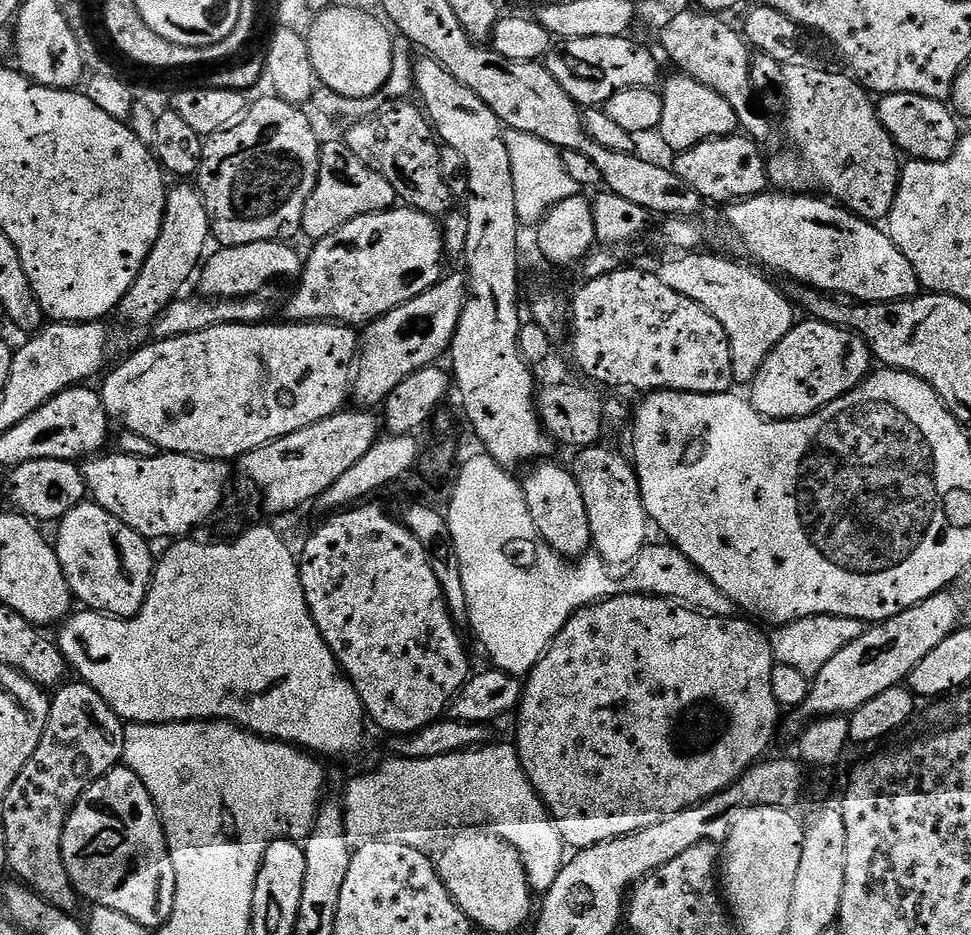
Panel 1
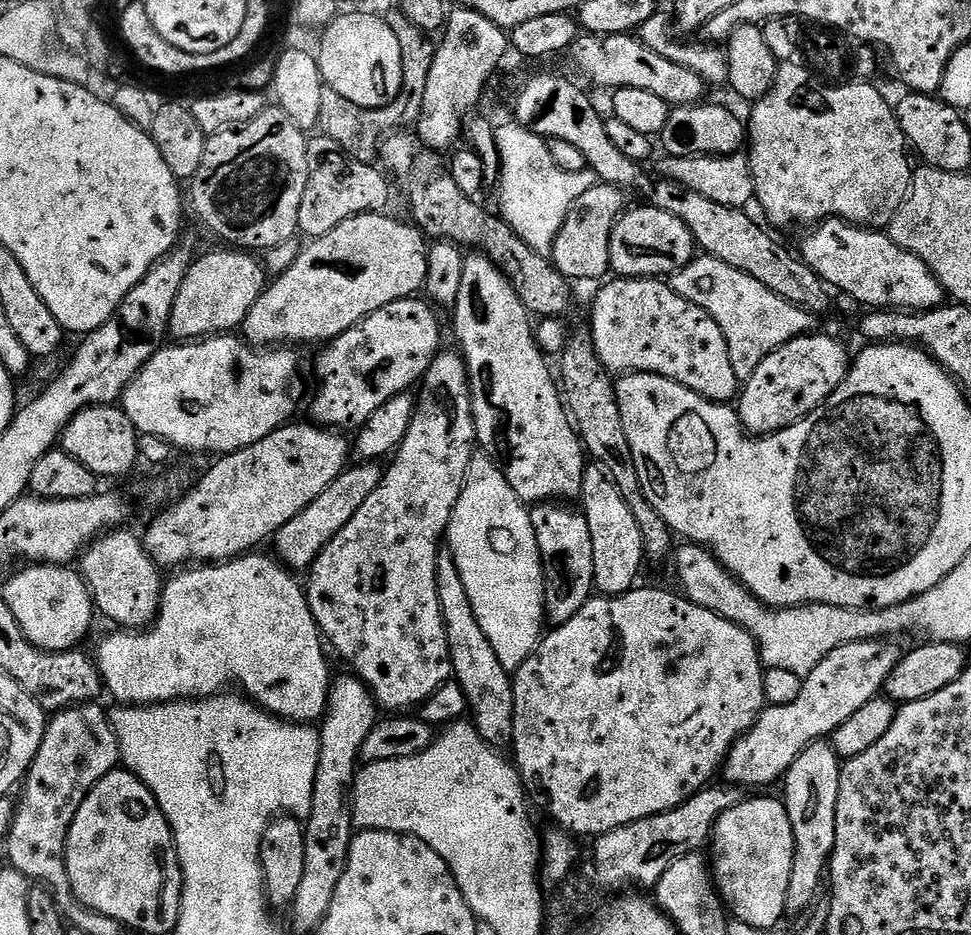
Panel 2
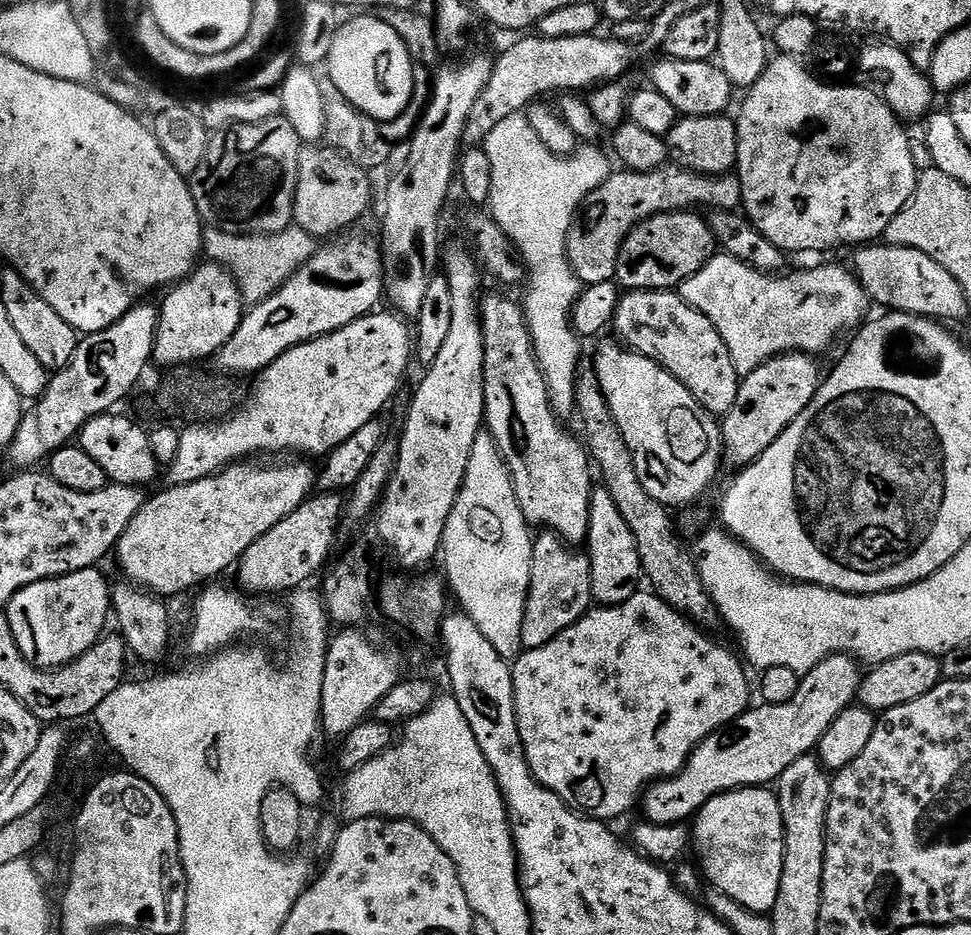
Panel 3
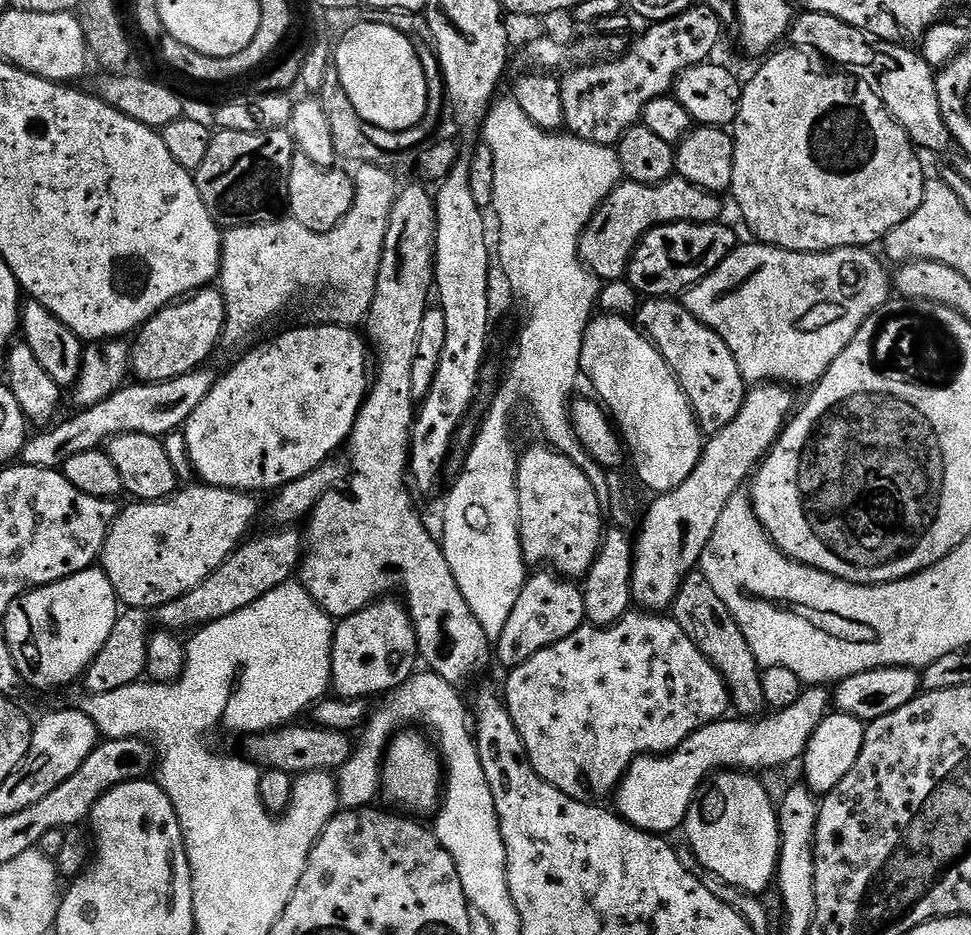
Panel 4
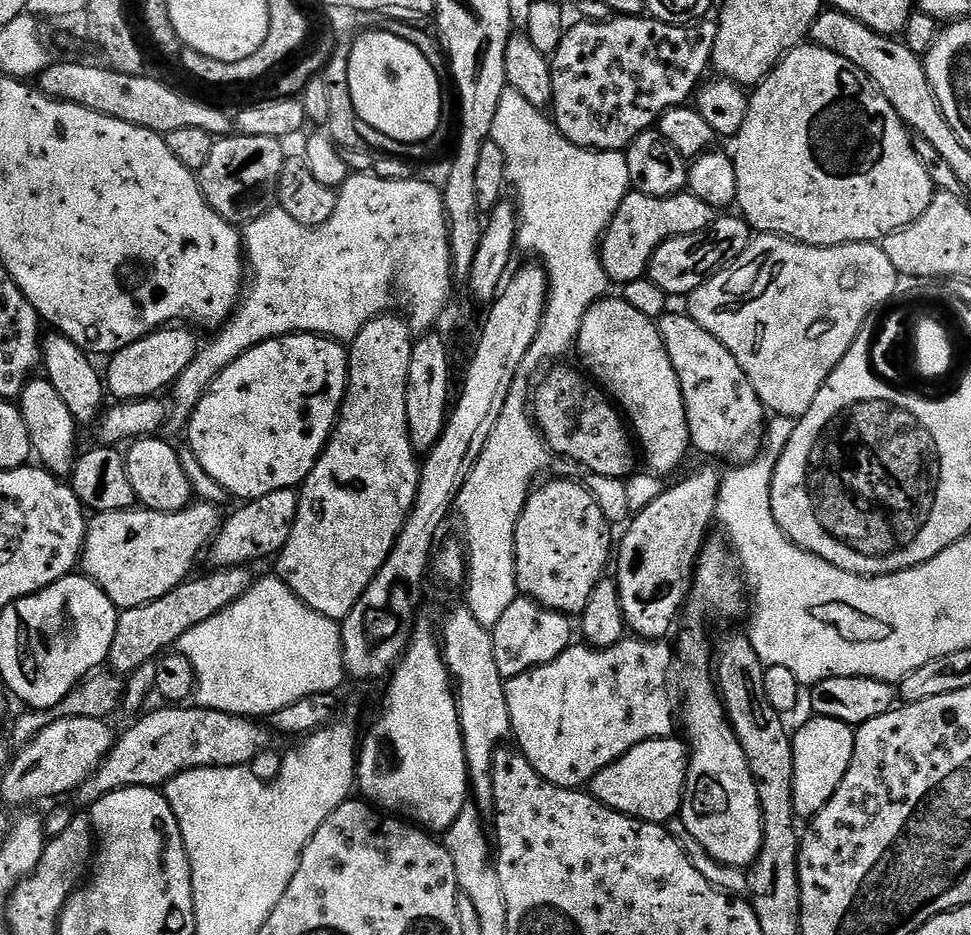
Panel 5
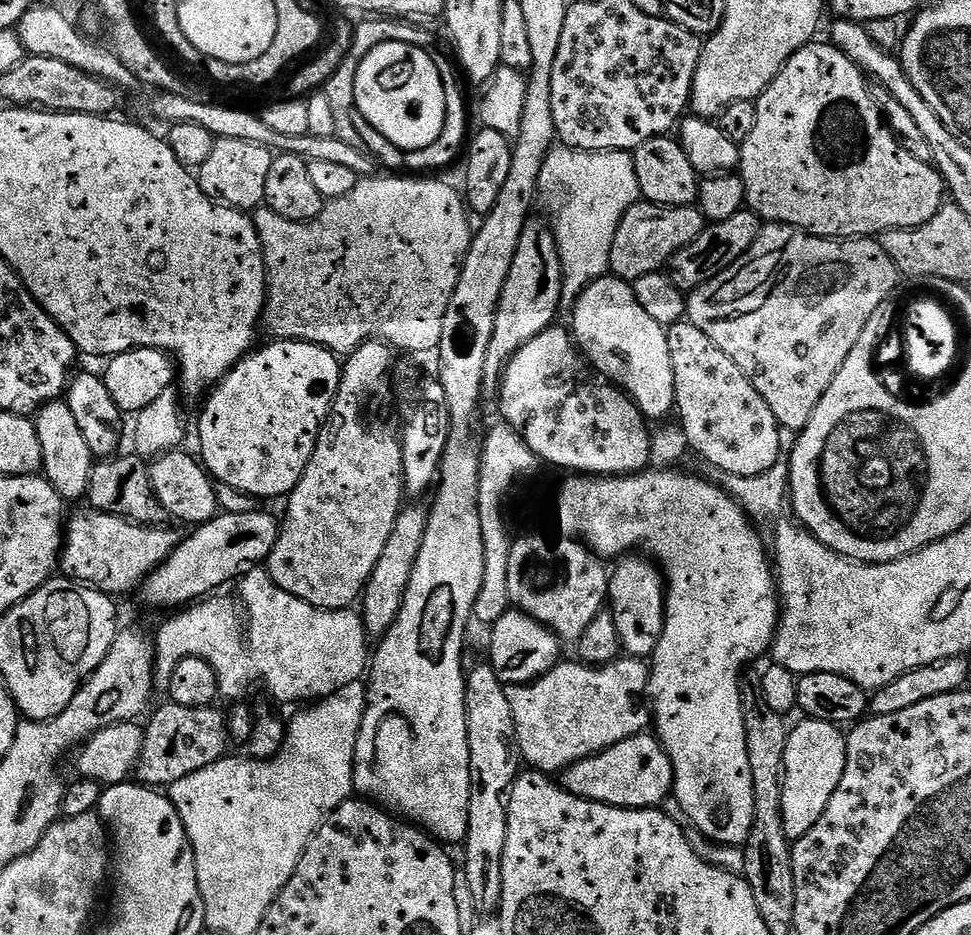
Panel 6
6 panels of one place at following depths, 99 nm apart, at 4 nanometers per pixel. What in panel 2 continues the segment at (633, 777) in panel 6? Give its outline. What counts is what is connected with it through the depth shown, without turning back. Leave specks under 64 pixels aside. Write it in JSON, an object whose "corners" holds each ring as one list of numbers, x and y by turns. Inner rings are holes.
{"corners":[[881,638,879,640,859,640,858,642,850,642,838,646,834,650,830,650,830,654,826,654,826,658,822,658,822,662,818,662,818,666,814,666,814,670,809,676,803,677,804,685,801,692,798,693,798,698,794,698,794,702,790,702,790,706,768,706,761,712,760,716,754,722,754,726,747,734,740,736,734,743,732,748,728,751,728,758,722,765,722,776,727,783,733,786,739,786,741,789,760,788,756,790,764,790,767,784,783,781,785,774,790,770,790,766,794,762,794,758,798,758,798,754,802,754,802,750,806,750,806,746,810,746,815,740,823,740,831,737,834,730,838,730,838,726,842,726,842,722,846,722,846,718,850,718,859,710,861,706,866,706,866,702,877,699,884,692,884,683,890,678,890,674,894,670,894,666,902,655,902,648,899,648,897,641,892,638]]}

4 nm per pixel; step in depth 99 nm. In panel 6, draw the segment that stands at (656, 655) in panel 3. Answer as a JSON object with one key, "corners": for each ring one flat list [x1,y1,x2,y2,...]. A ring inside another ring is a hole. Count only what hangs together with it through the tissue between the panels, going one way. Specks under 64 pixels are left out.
{"corners":[[640,658,623,659,605,668,587,668,584,664,560,662,539,680,531,684,514,684,508,688,510,714,516,727,516,746,525,765,545,774,560,774,595,752,606,750,631,736,641,735,647,729,644,728,647,724,649,727,650,712,646,707,649,665]]}

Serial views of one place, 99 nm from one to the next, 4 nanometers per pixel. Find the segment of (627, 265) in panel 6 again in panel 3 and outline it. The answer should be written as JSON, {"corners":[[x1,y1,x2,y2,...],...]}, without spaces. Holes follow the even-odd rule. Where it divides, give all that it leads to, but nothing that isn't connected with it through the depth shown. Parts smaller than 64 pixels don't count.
{"corners":[[673,163,653,172,616,170,580,203,566,238,568,262,581,285,606,282,616,275,618,250,622,250,622,242,626,242,628,235,642,221,663,212,702,210,700,208,735,212,741,205,742,186,740,177,735,174,707,176,679,168]]}

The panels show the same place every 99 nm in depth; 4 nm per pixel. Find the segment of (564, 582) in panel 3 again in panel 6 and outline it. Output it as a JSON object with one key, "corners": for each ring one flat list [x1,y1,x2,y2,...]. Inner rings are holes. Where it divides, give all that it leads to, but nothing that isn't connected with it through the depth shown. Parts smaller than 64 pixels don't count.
{"corners":[[509,610,498,618,498,622,491,625,492,632,492,657,490,663,494,674,506,686,514,684,531,684,534,680,546,675,551,668,556,667,560,656,561,639,555,632,551,632,544,624,527,616,519,610]]}

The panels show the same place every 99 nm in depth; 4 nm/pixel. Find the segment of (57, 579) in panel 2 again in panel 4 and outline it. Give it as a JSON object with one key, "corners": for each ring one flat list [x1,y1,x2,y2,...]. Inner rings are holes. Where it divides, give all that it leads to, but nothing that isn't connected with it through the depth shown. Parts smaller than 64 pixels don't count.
{"corners":[[96,566,25,592,2,617,2,630,6,634,8,649,21,681,32,688,64,688,75,680,77,683,92,665,102,646,106,646,121,611,122,605,116,598,114,586,110,586,110,578,106,578,106,574]]}

